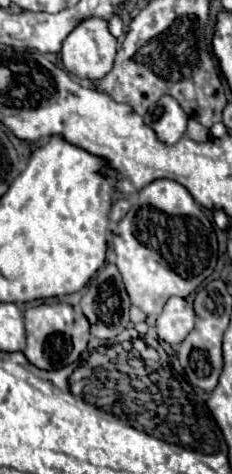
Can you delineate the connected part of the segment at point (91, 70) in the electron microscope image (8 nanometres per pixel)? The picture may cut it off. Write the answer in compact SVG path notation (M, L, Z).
M85 18L63 40L61 60L71 74L77 74L87 80L99 80L113 68L115 52L117 52L117 38L109 32L109 22L103 18Z

